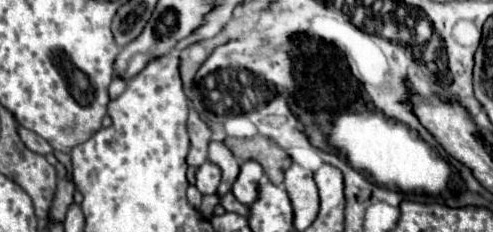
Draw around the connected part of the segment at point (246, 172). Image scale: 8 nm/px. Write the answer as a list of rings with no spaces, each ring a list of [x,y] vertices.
[[[254,160],[242,162],[242,166],[240,166],[240,176],[236,178],[236,182],[234,182],[234,186],[232,186],[234,196],[236,196],[242,204],[252,206],[252,204],[258,200],[258,186],[260,186],[262,176],[264,176],[264,172],[262,172],[260,164],[256,164]]]

